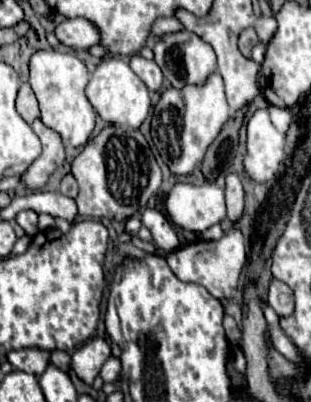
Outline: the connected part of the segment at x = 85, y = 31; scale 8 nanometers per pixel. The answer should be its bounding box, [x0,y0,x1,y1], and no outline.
[56,18,100,50]

